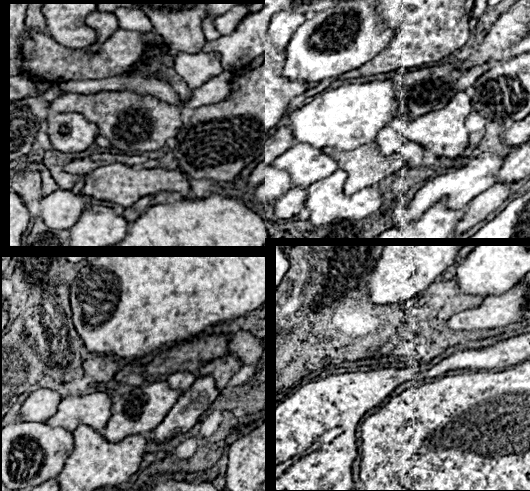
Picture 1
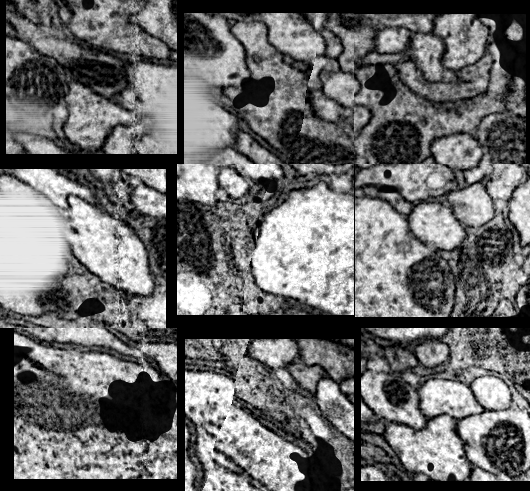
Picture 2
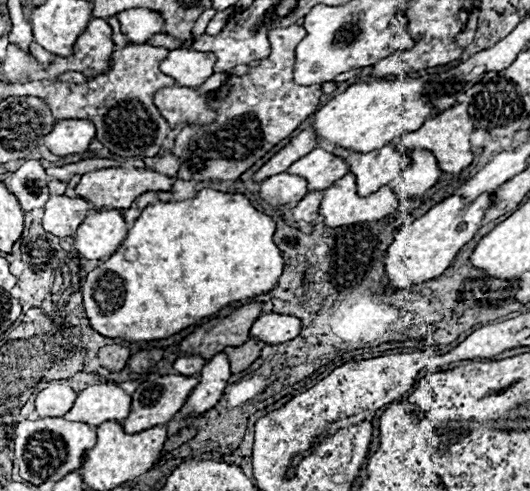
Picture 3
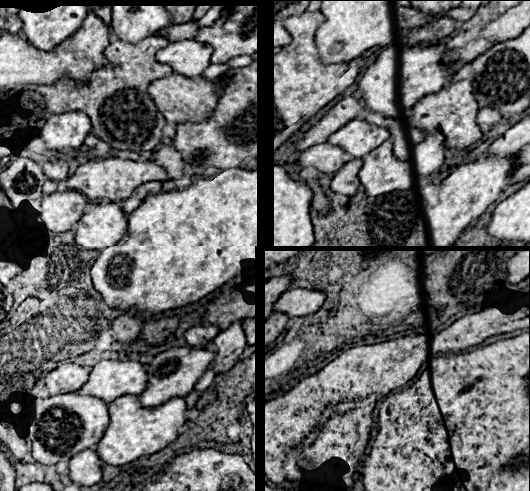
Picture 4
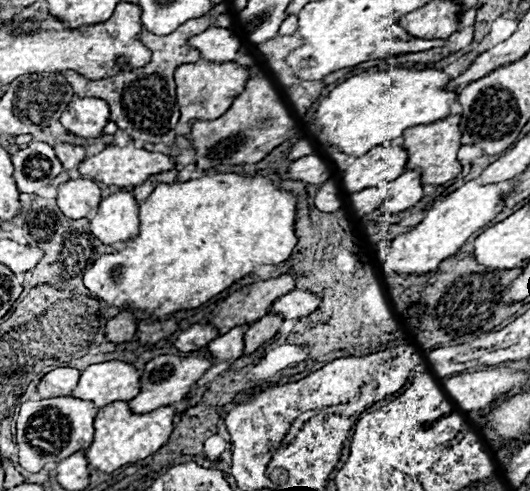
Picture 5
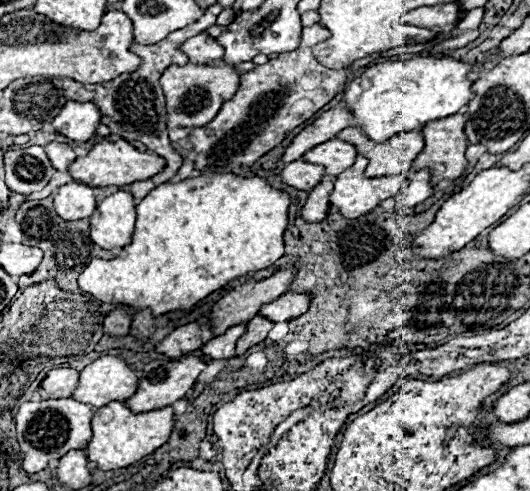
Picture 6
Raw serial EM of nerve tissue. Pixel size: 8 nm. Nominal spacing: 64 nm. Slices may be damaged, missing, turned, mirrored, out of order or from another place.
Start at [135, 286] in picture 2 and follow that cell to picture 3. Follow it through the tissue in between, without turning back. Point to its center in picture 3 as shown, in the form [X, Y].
[424, 249]

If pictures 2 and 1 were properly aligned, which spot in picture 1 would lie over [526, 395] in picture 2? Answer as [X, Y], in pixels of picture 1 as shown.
[9, 405]

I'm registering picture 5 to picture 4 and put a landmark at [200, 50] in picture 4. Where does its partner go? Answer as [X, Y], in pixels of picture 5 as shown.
[226, 41]

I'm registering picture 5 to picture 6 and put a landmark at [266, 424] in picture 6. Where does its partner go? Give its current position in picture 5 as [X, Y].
[276, 419]

